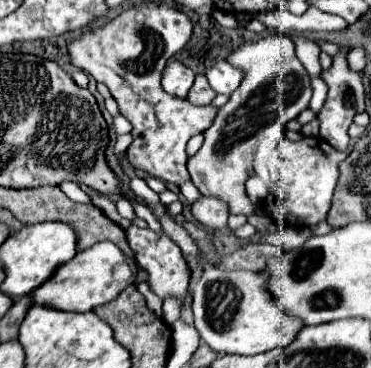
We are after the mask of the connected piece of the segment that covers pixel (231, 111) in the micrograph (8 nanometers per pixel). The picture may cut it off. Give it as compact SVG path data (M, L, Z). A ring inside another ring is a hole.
M271 35L253 43L245 43L237 51L233 51L227 61L231 61L231 65L235 65L237 69L243 69L243 85L239 85L239 89L229 97L229 101L223 107L219 107L213 125L203 133L205 141L201 149L189 159L187 167L189 167L189 175L195 187L201 193L211 193L211 195L221 197L229 205L231 213L241 213L249 217L255 213L257 207L249 201L245 193L245 181L249 173L253 171L253 155L257 151L257 145L261 145L263 141L271 143L271 141L281 139L285 135L285 125L291 119L295 119L303 109L307 109L313 89L311 89L311 79L305 67L295 57L293 41L285 35Z

